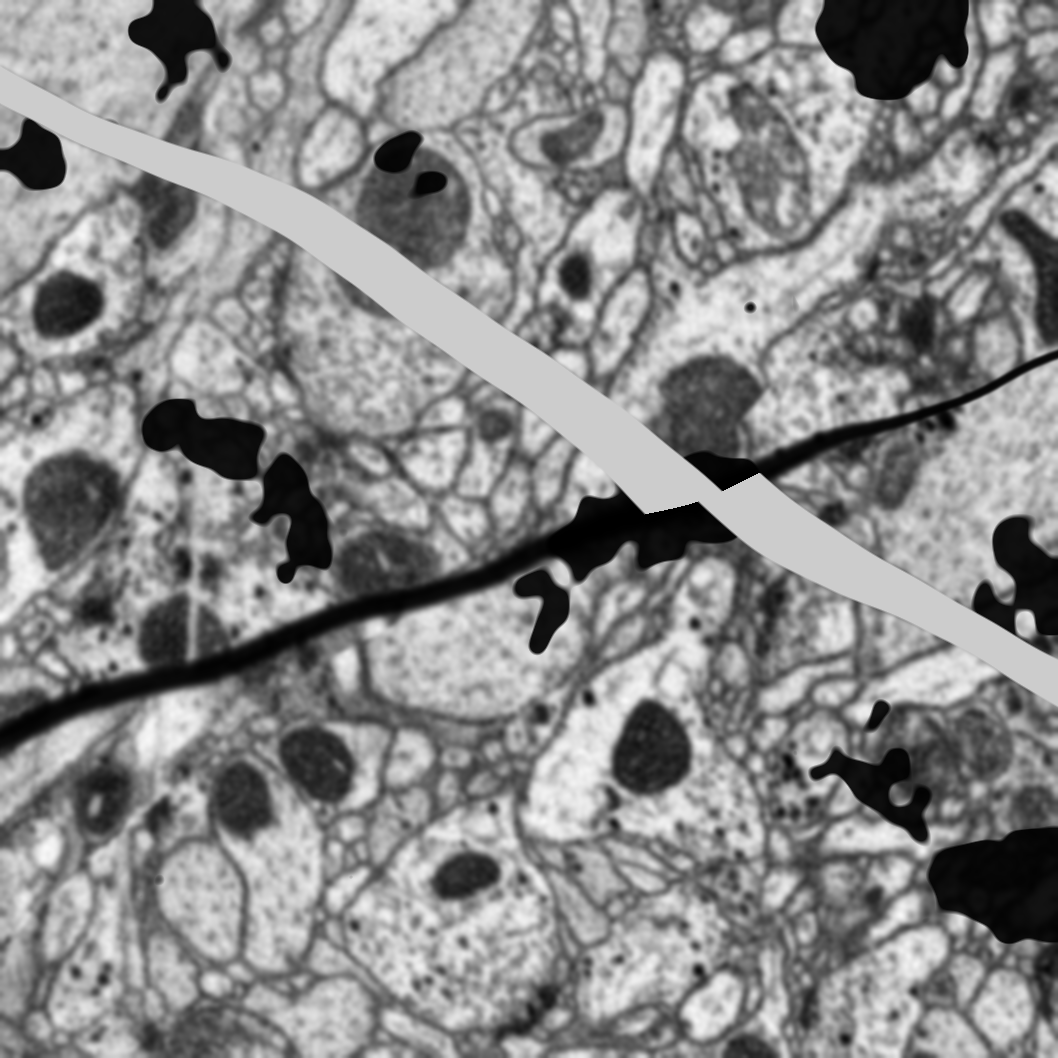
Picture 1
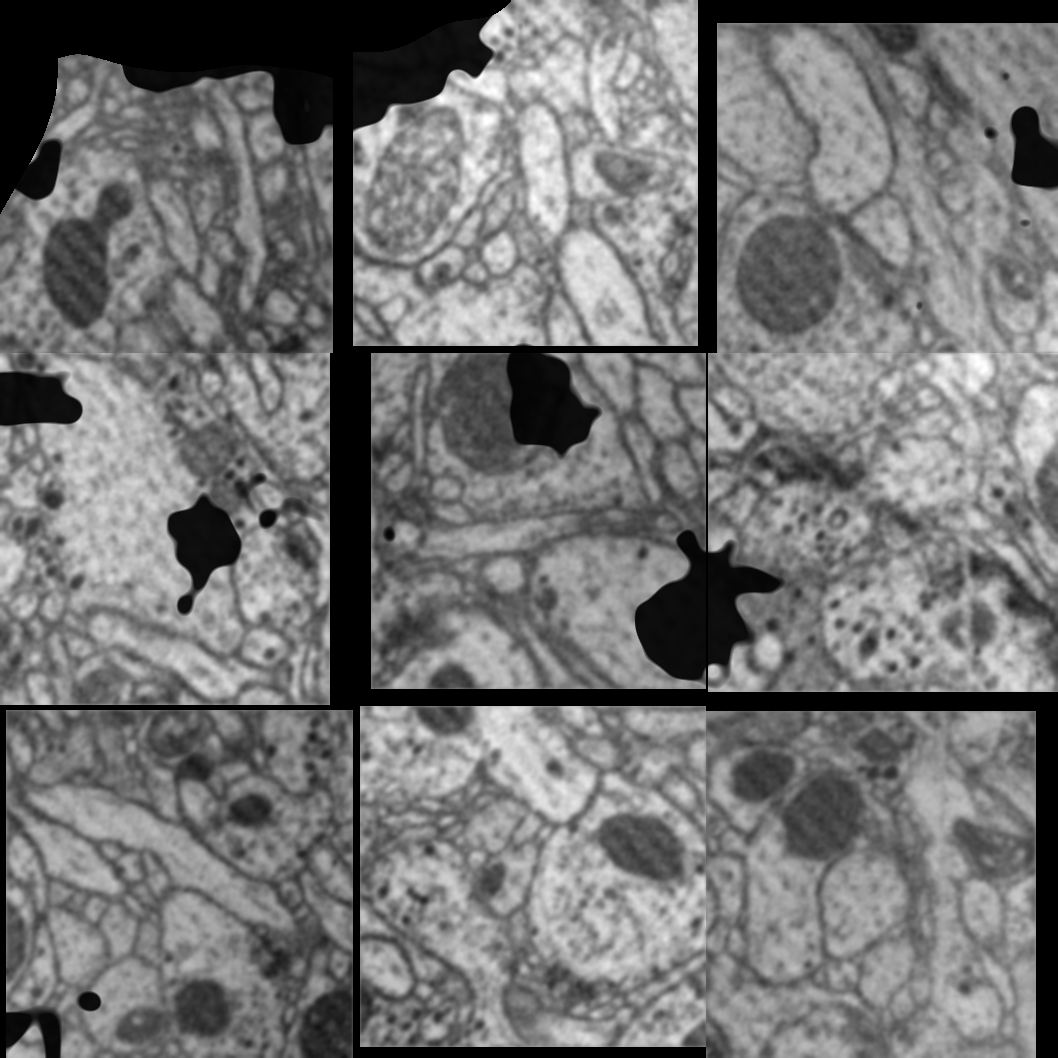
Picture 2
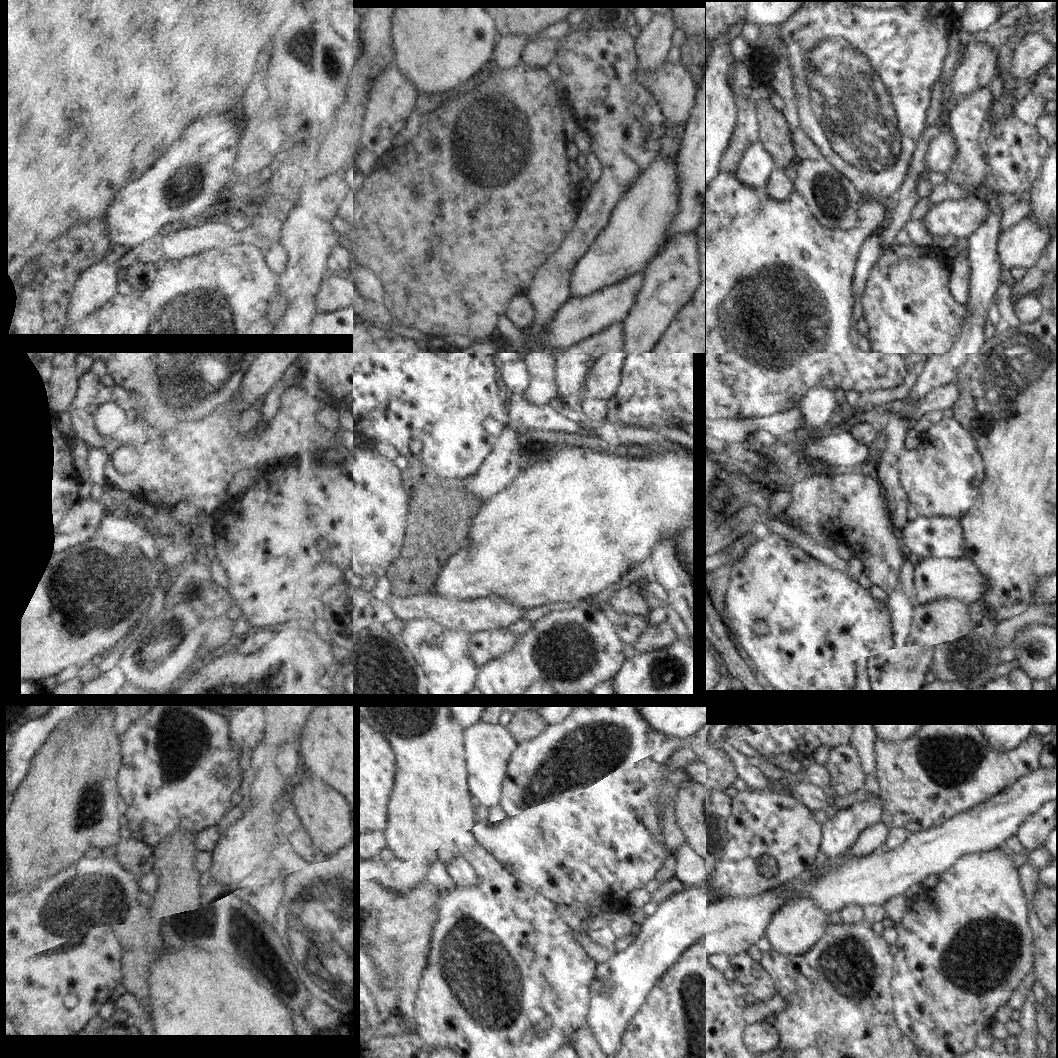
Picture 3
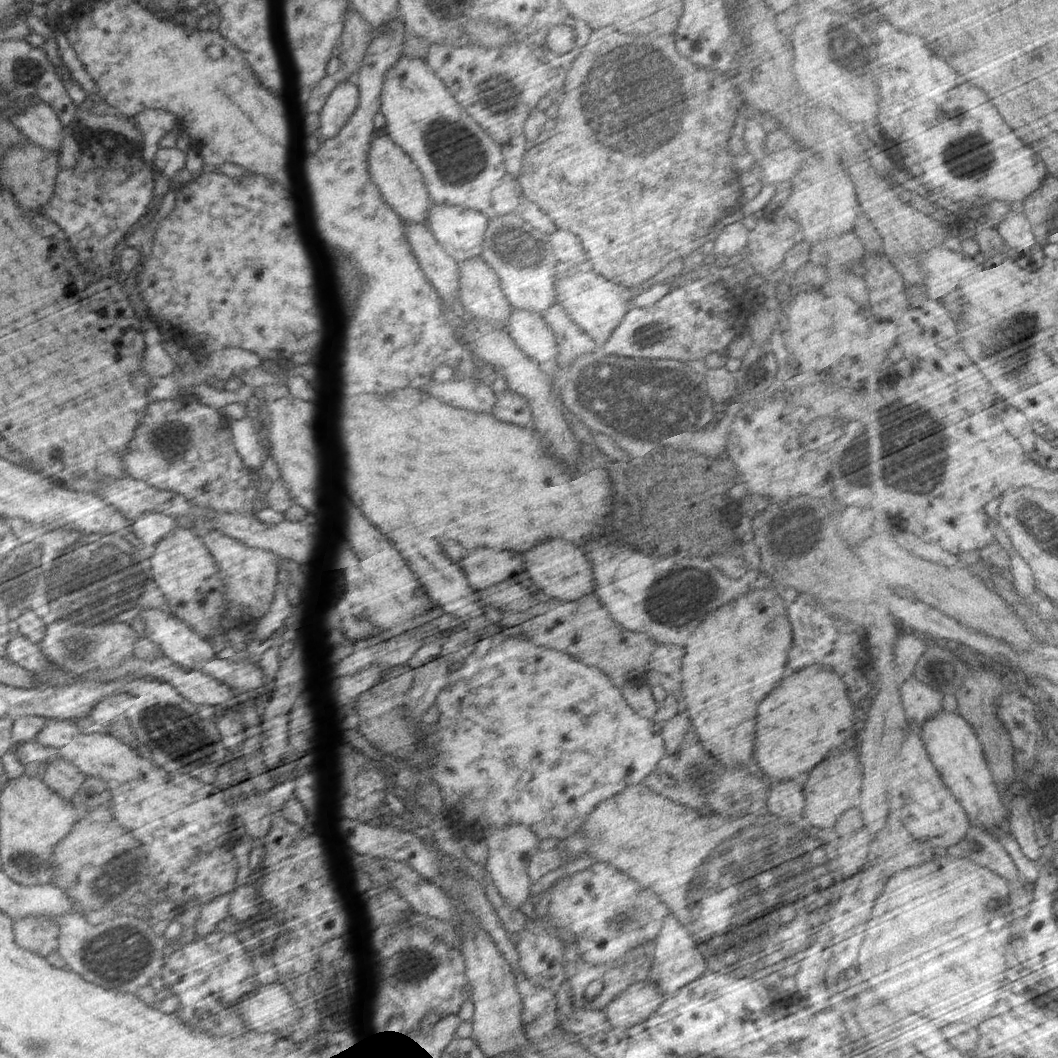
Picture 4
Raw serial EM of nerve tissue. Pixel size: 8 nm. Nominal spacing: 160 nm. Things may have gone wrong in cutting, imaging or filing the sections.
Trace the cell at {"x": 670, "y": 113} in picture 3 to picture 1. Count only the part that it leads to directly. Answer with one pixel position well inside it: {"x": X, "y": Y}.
{"x": 581, "y": 143}

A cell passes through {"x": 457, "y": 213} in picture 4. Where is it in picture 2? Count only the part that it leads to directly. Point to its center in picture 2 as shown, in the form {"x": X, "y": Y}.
{"x": 655, "y": 395}

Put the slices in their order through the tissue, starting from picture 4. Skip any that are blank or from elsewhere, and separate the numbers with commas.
4, 1, 2, 3

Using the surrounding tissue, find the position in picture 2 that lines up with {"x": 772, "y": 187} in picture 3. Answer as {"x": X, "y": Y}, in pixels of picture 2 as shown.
{"x": 487, "y": 277}

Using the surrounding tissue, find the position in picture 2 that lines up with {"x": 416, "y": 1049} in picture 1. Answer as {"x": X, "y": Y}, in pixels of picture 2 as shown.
{"x": 671, "y": 1011}

